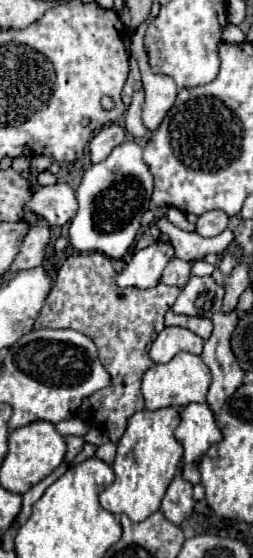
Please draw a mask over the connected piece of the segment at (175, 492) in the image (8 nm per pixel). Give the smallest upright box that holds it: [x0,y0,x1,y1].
[162,470,194,524]

